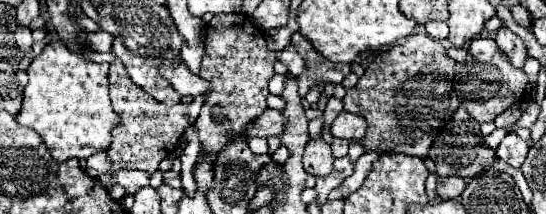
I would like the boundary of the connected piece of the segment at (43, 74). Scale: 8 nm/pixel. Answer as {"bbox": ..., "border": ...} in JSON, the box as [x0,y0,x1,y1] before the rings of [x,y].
{"bbox":[17,42,119,162],"border":[[[51,42],[27,68],[29,82],[25,86],[23,104],[17,114],[21,126],[33,128],[51,152],[51,158],[65,162],[69,158],[89,158],[107,150],[111,130],[119,122],[109,100],[107,82],[109,64],[95,64],[73,54],[63,42]]]}

